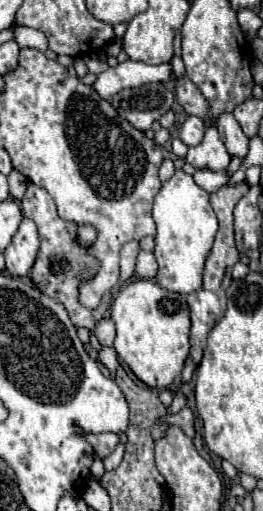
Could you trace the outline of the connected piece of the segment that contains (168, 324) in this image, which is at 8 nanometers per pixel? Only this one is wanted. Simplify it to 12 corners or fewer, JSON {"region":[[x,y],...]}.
{"region":[[132,280],[112,300],[114,348],[150,388],[190,352],[182,294]]}

